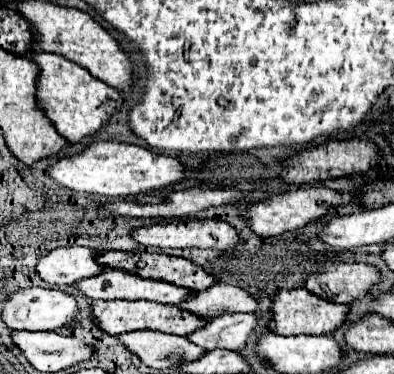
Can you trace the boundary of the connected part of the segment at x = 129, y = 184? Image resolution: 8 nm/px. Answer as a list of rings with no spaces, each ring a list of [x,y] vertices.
[[[97,140],[91,146],[87,146],[83,152],[69,158],[61,158],[57,164],[49,168],[49,172],[59,184],[75,192],[95,192],[103,196],[129,198],[181,182],[185,178],[187,168],[177,158],[155,154],[145,146]]]

